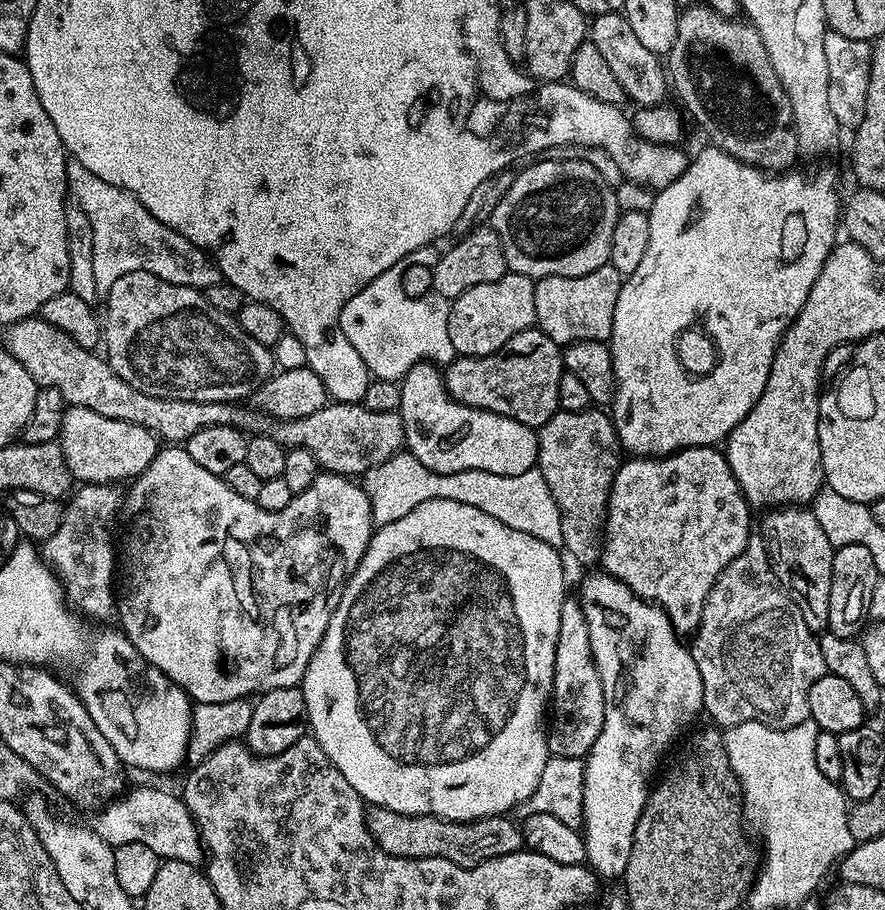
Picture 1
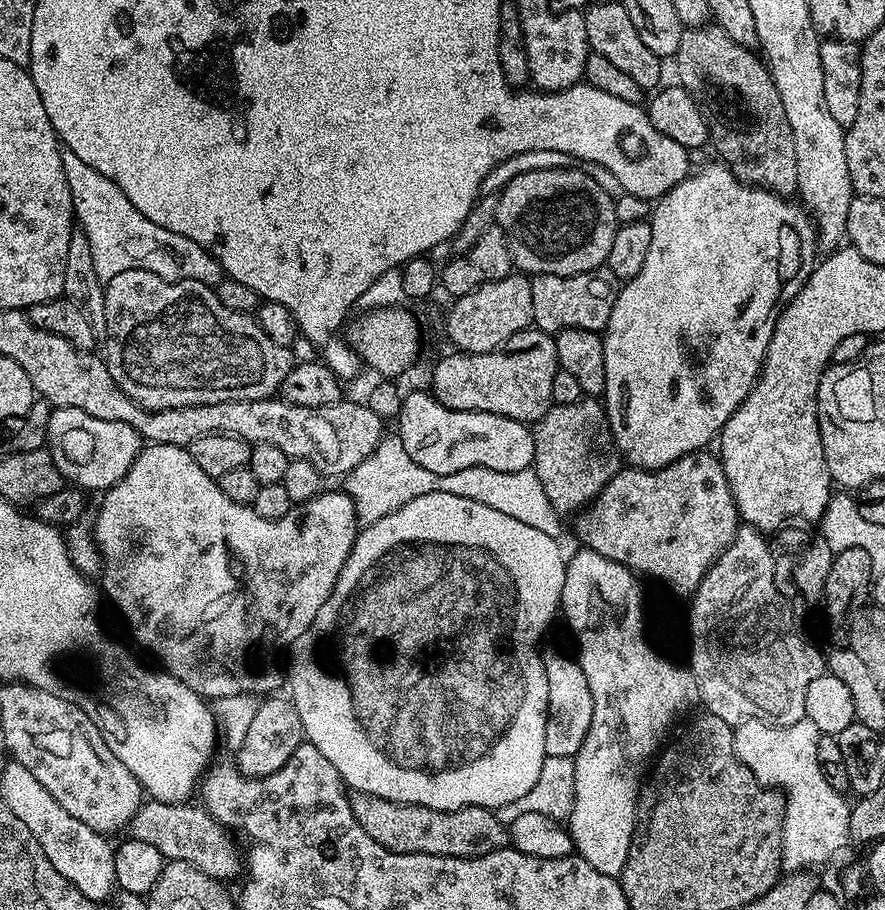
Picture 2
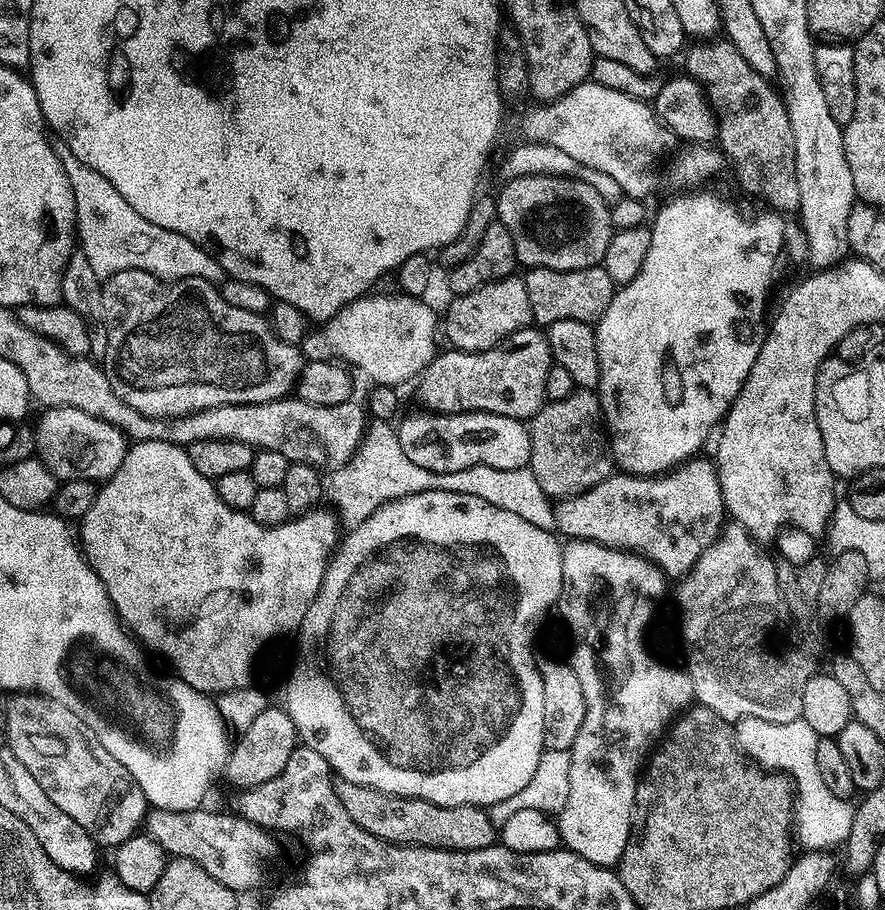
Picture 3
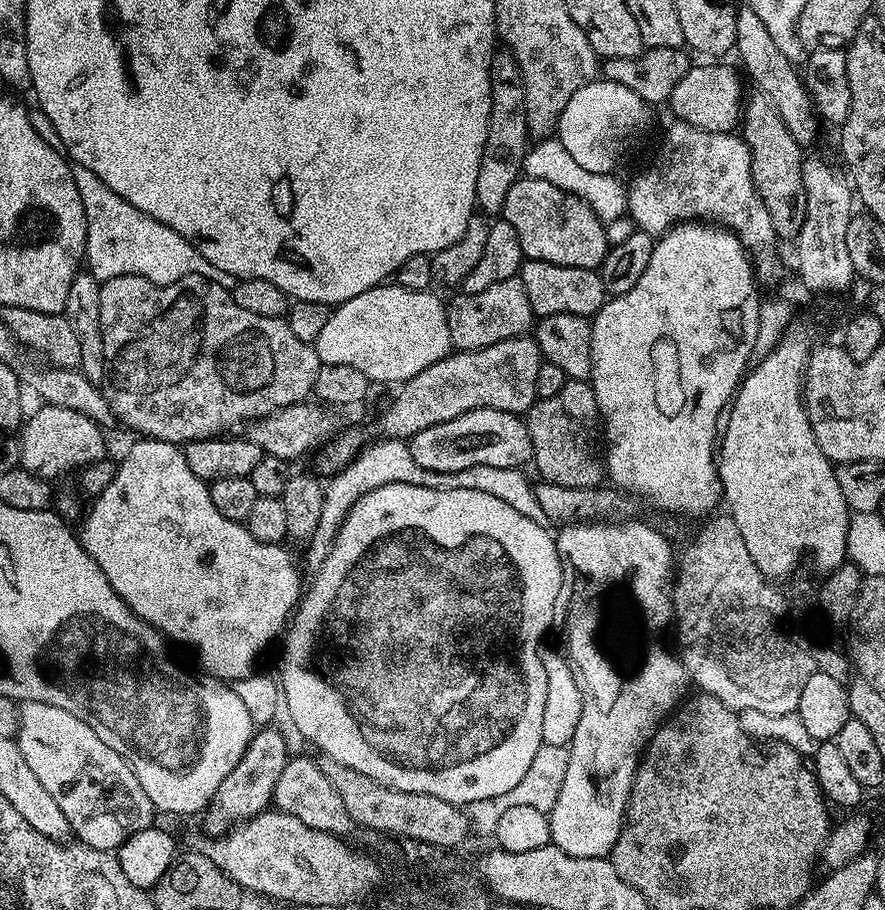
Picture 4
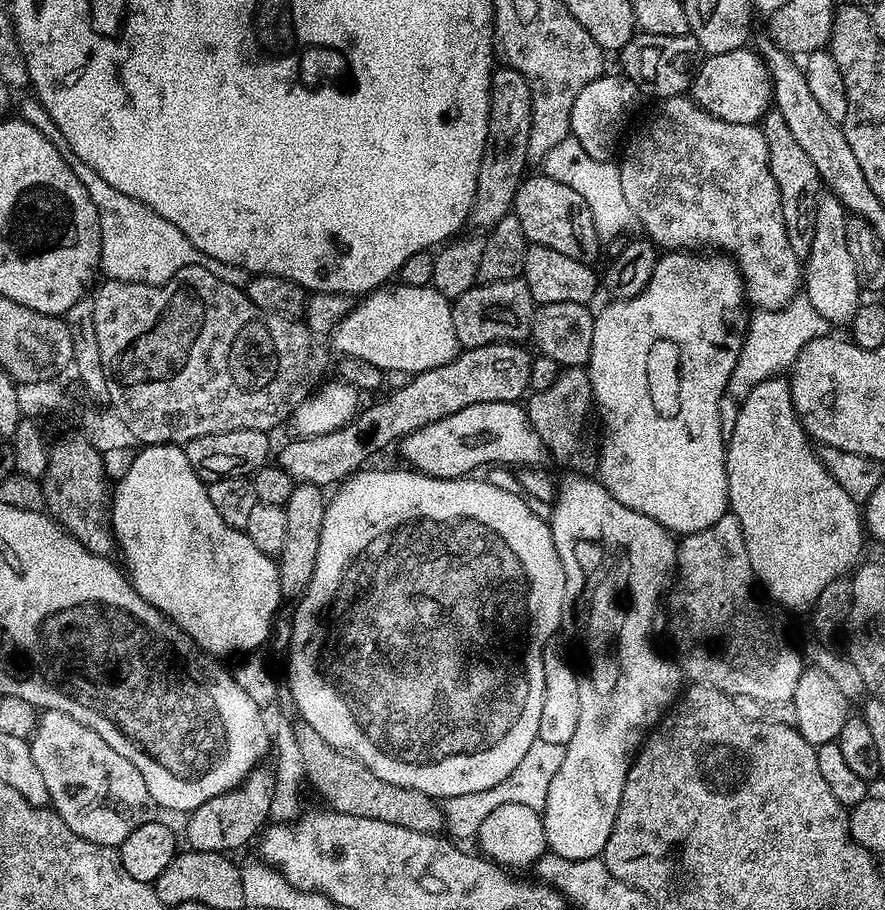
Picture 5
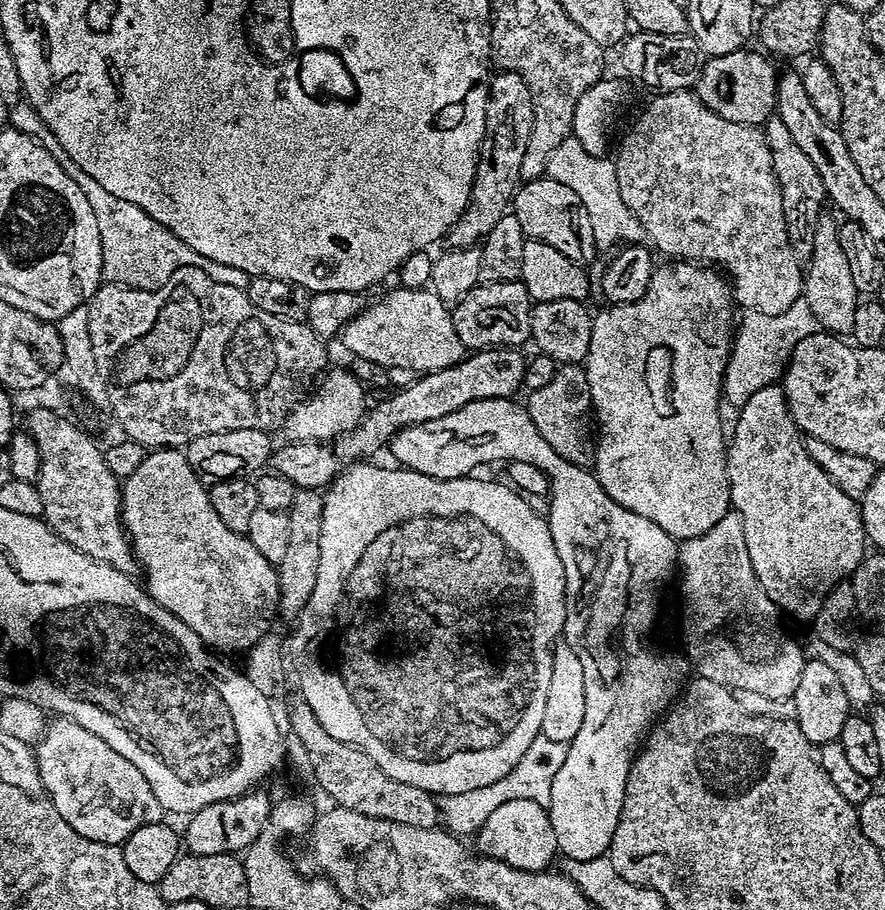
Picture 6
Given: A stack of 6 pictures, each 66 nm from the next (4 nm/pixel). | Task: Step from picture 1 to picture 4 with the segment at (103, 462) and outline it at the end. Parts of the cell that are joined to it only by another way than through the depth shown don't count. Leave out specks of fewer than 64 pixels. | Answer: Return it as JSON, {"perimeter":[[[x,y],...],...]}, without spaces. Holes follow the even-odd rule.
{"perimeter":[[[41,403],[39,407],[29,420],[27,417],[23,421],[18,432],[19,467],[25,468],[38,478],[52,482],[55,481],[55,476],[60,476],[63,472],[75,473],[87,468],[89,464],[97,464],[99,460],[105,459],[105,433],[99,424],[86,418],[86,414],[78,414],[78,410],[66,410],[66,406]]]}

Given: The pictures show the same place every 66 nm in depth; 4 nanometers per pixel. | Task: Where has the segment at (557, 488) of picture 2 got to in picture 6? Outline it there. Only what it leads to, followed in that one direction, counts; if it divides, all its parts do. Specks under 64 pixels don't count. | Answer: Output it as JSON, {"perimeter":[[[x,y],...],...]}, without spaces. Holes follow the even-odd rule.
{"perimeter":[[[562,364],[557,367],[554,378],[547,386],[528,392],[526,407],[538,434],[550,442],[550,447],[562,454],[566,462],[591,469],[596,463],[596,440],[594,439],[594,409],[588,373],[579,364]]]}

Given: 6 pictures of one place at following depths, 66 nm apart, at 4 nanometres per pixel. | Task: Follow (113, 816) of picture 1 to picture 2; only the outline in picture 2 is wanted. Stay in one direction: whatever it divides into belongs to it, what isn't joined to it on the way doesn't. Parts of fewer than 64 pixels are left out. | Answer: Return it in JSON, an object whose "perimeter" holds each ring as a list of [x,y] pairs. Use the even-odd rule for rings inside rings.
{"perimeter":[[[154,799],[141,803],[130,825],[131,839],[150,842],[150,846],[163,854],[165,861],[190,862],[190,866],[198,866],[198,870],[216,880],[228,882],[231,876],[241,875],[242,856],[236,853],[231,838],[224,832],[227,832],[225,825],[218,823],[203,807],[196,805],[195,808],[192,802],[164,804]]]}

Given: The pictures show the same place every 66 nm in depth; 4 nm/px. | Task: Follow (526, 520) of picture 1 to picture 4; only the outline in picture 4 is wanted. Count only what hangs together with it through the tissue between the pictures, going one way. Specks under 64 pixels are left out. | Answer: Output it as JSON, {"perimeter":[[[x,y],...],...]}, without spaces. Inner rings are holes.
{"perimeter":[[[379,438],[361,448],[347,466],[324,484],[324,501],[322,502],[322,522],[319,535],[327,538],[335,537],[342,521],[348,517],[348,511],[363,498],[366,493],[378,490],[387,484],[409,484],[410,486],[426,486],[427,488],[461,488],[462,490],[482,490],[482,494],[494,494],[494,498],[502,498],[502,502],[510,502],[518,514],[526,514],[530,522],[538,522],[538,526],[548,528],[550,521],[542,510],[536,497],[533,481],[523,476],[520,468],[503,468],[502,466],[470,466],[457,472],[435,472],[426,470],[414,462],[414,454],[410,454],[407,443],[391,438]]]}

